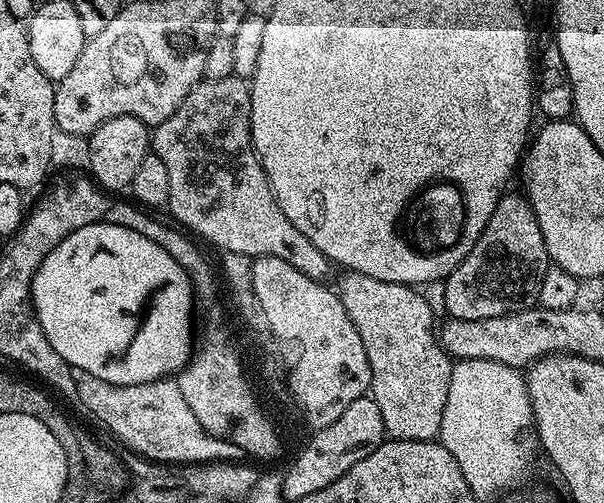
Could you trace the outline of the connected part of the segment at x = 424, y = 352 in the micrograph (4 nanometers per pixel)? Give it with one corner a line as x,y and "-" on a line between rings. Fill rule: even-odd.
352,272
342,273
337,291
345,314
357,326
361,334
361,346
365,346
365,358
369,358
371,386
369,395
381,410
381,422
385,422
387,436
392,440
435,440
441,430
441,414
445,410
445,398
449,398
452,357
439,342
437,320
431,304
422,296
422,291
409,284
381,282
381,278
369,278
369,274

